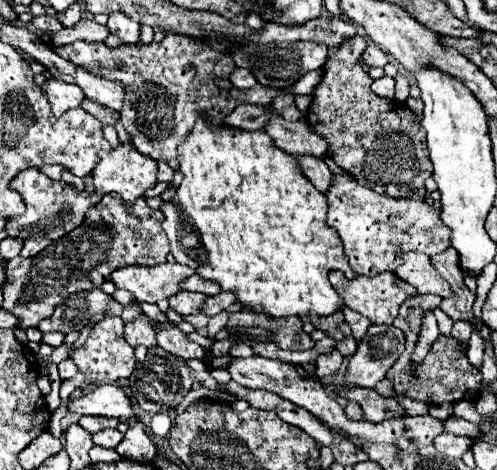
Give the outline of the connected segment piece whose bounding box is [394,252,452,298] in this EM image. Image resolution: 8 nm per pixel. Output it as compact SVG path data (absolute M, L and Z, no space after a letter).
M408 252L408 254L400 254L402 258L402 264L400 268L394 270L394 274L412 284L418 294L438 294L440 298L448 298L452 294L448 282L434 270L430 258L426 254L420 254L420 252Z

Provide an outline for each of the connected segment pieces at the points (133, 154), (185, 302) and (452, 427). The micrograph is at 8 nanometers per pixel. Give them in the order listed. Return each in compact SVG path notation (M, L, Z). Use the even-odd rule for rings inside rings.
M120 144L112 148L110 152L100 152L100 162L96 164L96 170L92 170L92 182L94 192L98 194L118 194L124 206L132 206L142 194L156 184L156 162L152 158L142 156L134 146Z
M180 292L180 294L174 294L172 298L168 298L168 304L178 314L198 314L204 300L206 300L204 294Z
M450 416L450 418L444 420L444 432L456 434L456 436L474 438L474 436L480 434L480 426L468 422L468 420L464 420L464 418L458 418L458 416Z

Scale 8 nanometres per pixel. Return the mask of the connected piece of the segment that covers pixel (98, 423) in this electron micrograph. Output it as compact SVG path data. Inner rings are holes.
M82 416L80 420L78 420L88 432L98 432L98 430L102 430L102 428L116 428L118 426L118 418L106 418L106 416Z

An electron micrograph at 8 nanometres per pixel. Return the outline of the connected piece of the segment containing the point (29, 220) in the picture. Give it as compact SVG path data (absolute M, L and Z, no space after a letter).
M36 168L20 172L20 176L14 178L14 182L10 186L22 194L22 200L26 204L26 212L22 216L16 216L16 218L8 220L8 236L22 238L22 240L26 240L30 236L52 236L58 226L60 226L58 232L64 230L62 226L66 222L62 222L62 220L66 220L66 218L70 218L70 230L80 226L80 222L84 222L86 210L96 206L100 202L100 198L102 198L102 196L98 196L94 192L90 192L90 194L76 192L74 188L66 186L64 182L54 182Z

